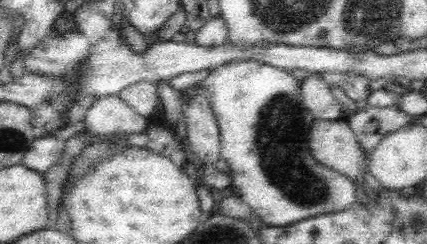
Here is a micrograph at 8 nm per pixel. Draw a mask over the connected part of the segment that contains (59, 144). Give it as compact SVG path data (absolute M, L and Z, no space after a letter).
M53 136L37 137L25 153L22 164L27 169L44 173L49 167L53 167L53 164L62 155L66 147L65 142L65 140Z

